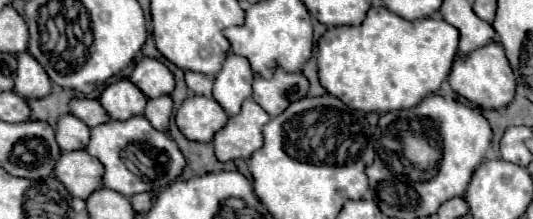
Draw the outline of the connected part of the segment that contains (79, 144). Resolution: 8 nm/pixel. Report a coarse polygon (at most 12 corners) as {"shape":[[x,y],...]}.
{"shape":[[74,114],[58,120],[62,152],[84,150],[90,128]]}

